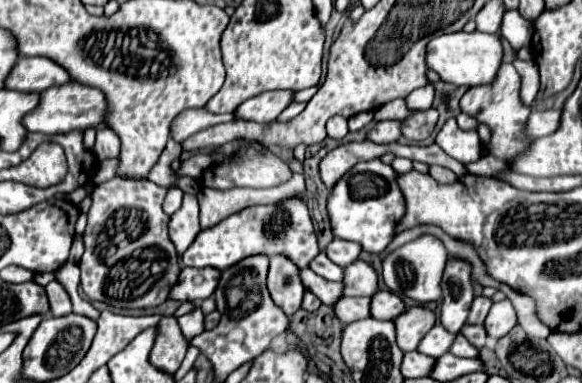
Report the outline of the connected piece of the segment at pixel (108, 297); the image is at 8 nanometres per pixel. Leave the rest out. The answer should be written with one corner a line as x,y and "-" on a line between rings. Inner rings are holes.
113,177
111,181
95,185
91,195
93,205
87,213
89,219
83,233
85,253
79,261
81,287
91,301
105,301
119,309
145,309
161,305
169,297
169,291
175,285
175,245
169,237
169,215
161,209
165,193
165,187
155,185
149,179
-
129,227
141,227
141,235
129,241

